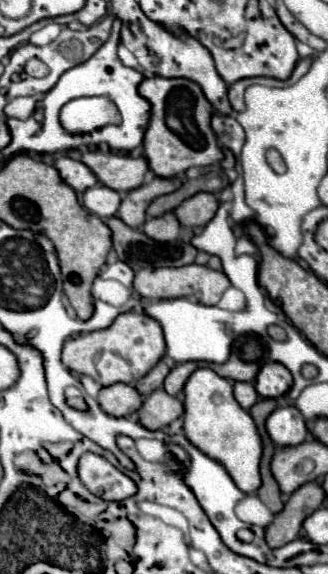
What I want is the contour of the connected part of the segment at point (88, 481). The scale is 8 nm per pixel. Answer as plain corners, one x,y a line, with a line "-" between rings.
85,453
79,459
79,477
93,495
105,501
123,501
137,493
137,485
131,477
95,453

